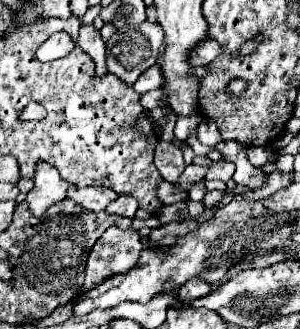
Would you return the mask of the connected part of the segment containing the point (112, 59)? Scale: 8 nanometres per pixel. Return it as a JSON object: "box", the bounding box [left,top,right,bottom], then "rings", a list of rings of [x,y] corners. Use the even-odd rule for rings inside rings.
{"box":[107,19,163,83],"rings":[[[145,19],[139,27],[123,27],[123,31],[115,31],[107,41],[107,69],[109,73],[121,77],[127,83],[135,83],[137,77],[157,63],[157,53],[163,43],[163,27],[159,23]]]}

